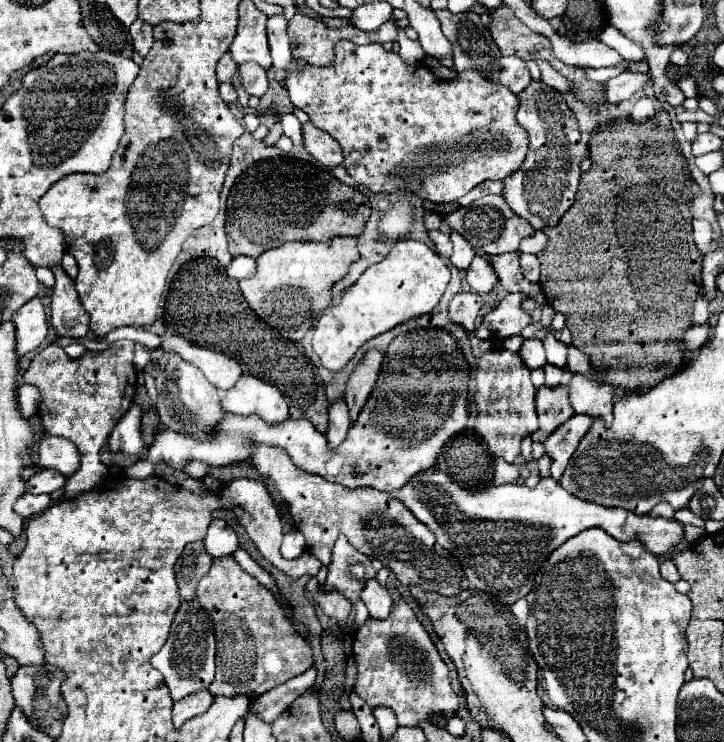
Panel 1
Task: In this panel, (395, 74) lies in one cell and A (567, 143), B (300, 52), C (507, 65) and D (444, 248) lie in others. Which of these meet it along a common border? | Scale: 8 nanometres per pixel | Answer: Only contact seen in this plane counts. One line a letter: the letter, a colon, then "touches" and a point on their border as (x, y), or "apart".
A: touches (528, 136)
B: touches (333, 48)
C: touches (503, 85)
D: apart

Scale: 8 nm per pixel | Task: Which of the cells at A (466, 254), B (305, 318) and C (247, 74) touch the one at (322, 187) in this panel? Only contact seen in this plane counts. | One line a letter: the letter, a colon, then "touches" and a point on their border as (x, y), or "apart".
A: apart
B: touches (305, 240)
C: apart

